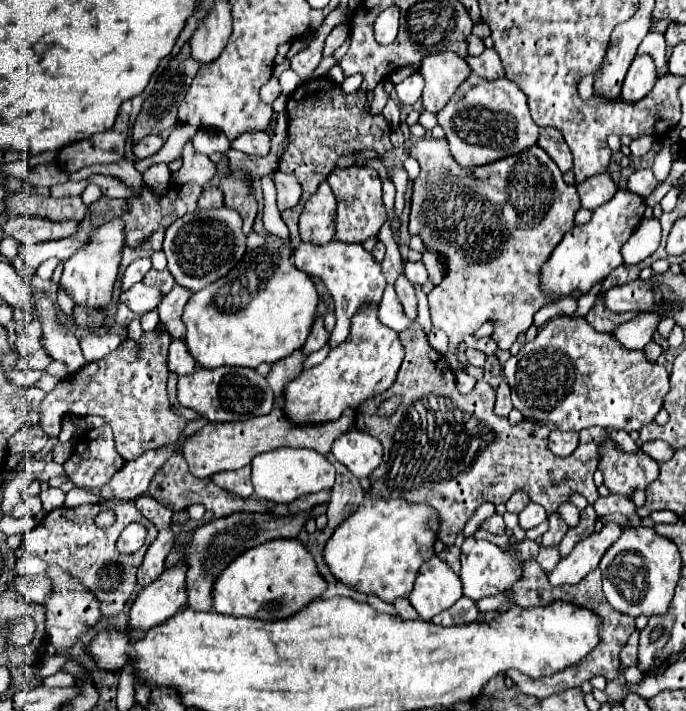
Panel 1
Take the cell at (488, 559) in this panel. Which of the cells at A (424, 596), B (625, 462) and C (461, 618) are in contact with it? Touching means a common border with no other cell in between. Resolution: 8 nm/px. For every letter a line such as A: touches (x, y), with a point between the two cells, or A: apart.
A: touches (461, 584)
B: apart
C: touches (469, 598)

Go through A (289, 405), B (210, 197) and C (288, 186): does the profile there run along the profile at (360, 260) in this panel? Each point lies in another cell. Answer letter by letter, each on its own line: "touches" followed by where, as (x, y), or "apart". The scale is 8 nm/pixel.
A: touches (350, 324)
B: apart
C: apart

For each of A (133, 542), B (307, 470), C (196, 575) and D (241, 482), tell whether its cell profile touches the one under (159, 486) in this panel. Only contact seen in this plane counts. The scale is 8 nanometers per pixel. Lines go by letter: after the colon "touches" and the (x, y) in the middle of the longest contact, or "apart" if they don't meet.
A: apart
B: touches (265, 501)
C: touches (240, 512)
D: touches (228, 489)

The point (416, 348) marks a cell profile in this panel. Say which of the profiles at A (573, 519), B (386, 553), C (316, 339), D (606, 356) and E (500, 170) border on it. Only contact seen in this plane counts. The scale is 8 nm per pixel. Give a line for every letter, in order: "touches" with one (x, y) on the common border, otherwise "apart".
A: touches (560, 505)
B: touches (393, 498)
C: apart
D: touches (606, 426)
E: touches (446, 360)

